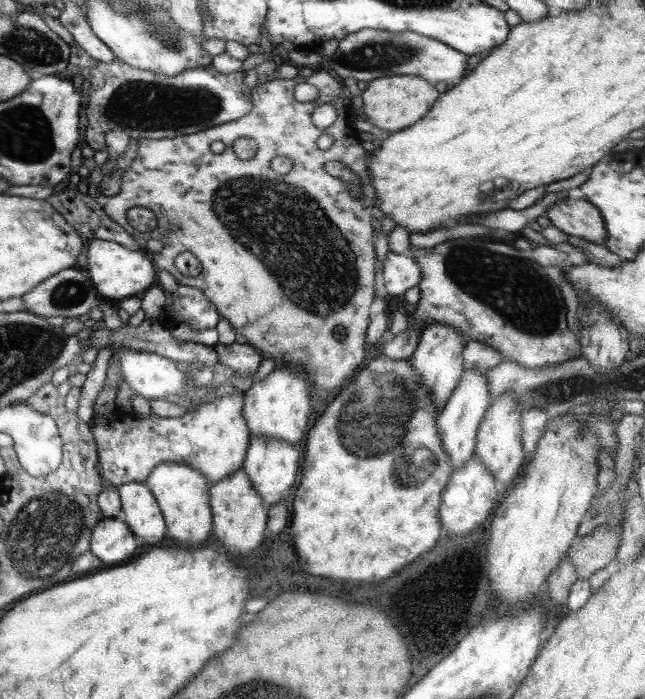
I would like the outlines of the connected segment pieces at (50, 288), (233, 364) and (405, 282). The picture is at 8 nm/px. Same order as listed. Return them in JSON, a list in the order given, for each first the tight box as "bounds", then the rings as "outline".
[{"bounds":[22,267,98,318],"outline":[[[72,267],[57,272],[54,276],[47,278],[34,290],[22,296],[26,305],[26,310],[36,316],[64,316],[64,318],[74,318],[86,314],[96,307],[98,302],[98,292],[94,288],[92,281],[82,273],[78,267]]]},{"bounds":[214,343,263,376],"outline":[[[217,343],[214,349],[217,352],[219,362],[230,366],[240,376],[253,375],[263,360],[263,354],[248,343],[232,343],[229,345]]]},{"bounds":[382,251,421,297],"outline":[[[393,251],[384,256],[382,274],[389,297],[402,296],[421,281],[421,270],[415,259]]]}]

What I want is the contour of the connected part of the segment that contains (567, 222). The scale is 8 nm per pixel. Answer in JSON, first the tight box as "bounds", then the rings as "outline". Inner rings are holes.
{"bounds":[545,197,607,245],"outline":[[[564,197],[550,204],[545,214],[551,225],[564,234],[599,245],[605,242],[607,232],[604,219],[600,211],[586,200]]]}

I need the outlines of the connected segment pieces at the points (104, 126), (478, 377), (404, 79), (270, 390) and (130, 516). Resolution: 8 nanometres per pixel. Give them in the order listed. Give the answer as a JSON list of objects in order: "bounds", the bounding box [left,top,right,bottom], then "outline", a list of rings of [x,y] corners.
[{"bounds":[66,44,253,151],"outline":[[[76,44],[70,45],[72,52],[66,72],[70,79],[76,80],[83,91],[90,91],[87,105],[88,125],[85,131],[87,151],[106,149],[105,134],[110,130],[123,130],[136,139],[145,138],[176,138],[184,134],[194,134],[200,130],[208,130],[227,122],[244,118],[253,107],[252,89],[244,83],[245,73],[241,71],[228,74],[220,73],[213,65],[185,70],[175,77],[134,68],[115,59],[110,64],[94,60]]]},{"bounds":[436,368,492,470],"outline":[[[479,368],[466,369],[453,388],[446,406],[439,411],[436,418],[438,436],[440,436],[440,442],[442,442],[442,450],[446,451],[446,454],[450,457],[454,470],[460,468],[464,462],[468,462],[470,457],[475,454],[478,428],[491,406],[492,396],[490,396],[490,392],[486,371]]]},{"bounds":[361,75,440,133],"outline":[[[414,75],[375,78],[368,83],[366,90],[363,90],[361,94],[364,103],[362,117],[370,121],[374,126],[393,133],[408,128],[424,118],[440,96],[440,92],[438,92],[434,83]]]},{"bounds":[242,368,311,445],"outline":[[[276,368],[244,395],[242,416],[251,437],[276,437],[297,445],[308,430],[311,382],[300,369]]]},{"bounds":[118,483,166,544],"outline":[[[145,483],[118,486],[124,522],[146,544],[158,544],[166,536],[166,521],[156,497]]]}]

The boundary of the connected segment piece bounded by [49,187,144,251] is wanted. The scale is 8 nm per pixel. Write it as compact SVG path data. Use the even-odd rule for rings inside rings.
M66 187L51 195L50 204L73 226L87 242L92 239L117 242L130 250L143 250L143 243L128 234L102 209L99 200L94 200L83 189L70 193Z

